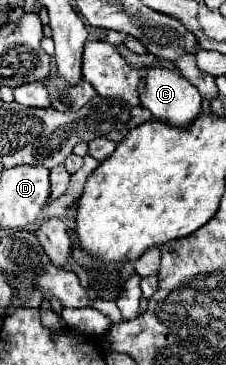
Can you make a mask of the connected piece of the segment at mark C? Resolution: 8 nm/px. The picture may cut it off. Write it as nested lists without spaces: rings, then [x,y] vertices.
[[[163,63],[147,65],[147,77],[143,79],[139,91],[141,105],[153,113],[153,117],[163,119],[177,127],[187,127],[201,113],[201,95],[181,73],[167,69]]]

